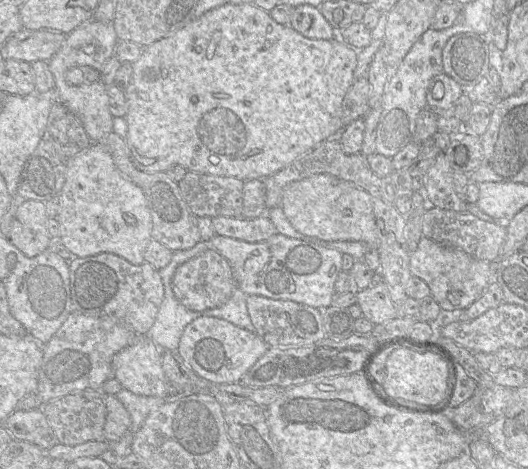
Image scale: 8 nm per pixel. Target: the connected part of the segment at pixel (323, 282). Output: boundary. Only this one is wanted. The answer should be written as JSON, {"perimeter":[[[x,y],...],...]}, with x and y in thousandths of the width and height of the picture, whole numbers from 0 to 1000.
{"perimeter":[[[523,497],[511,507],[472,518],[407,501],[392,516],[438,565],[449,612],[468,631],[549,640],[600,659],[619,659],[634,633],[634,601],[648,576],[648,539],[585,514]]]}

